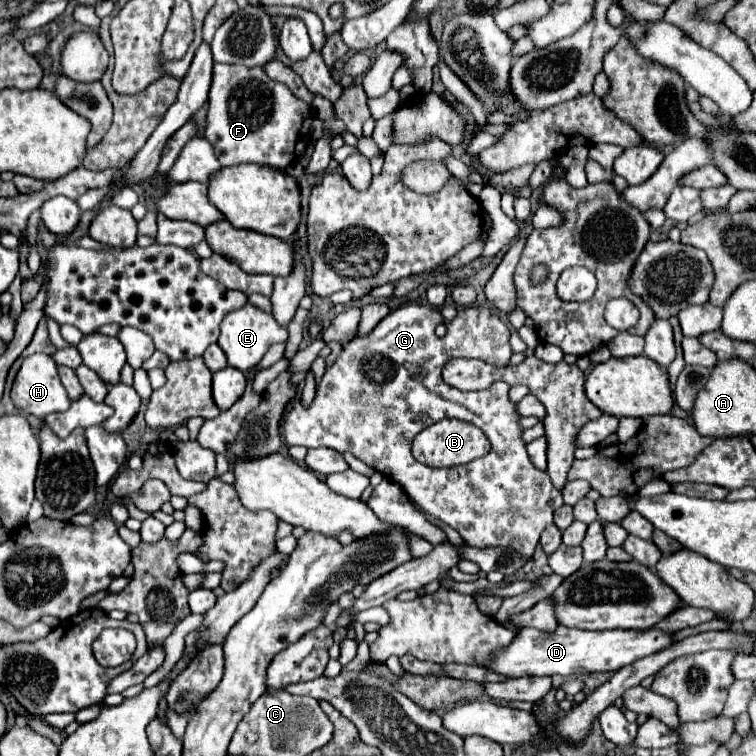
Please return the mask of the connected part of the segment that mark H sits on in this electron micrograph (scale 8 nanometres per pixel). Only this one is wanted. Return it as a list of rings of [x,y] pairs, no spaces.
[[[32,354],[32,356],[24,358],[22,368],[18,370],[14,386],[12,386],[12,400],[18,410],[22,410],[24,414],[38,416],[38,418],[44,418],[52,412],[64,412],[70,406],[70,400],[58,378],[56,362],[52,362],[52,358],[48,354]]]

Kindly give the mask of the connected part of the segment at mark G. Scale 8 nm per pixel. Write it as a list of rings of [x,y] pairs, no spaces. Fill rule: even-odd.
[[[410,302],[396,310],[392,310],[380,324],[368,332],[368,336],[354,338],[348,342],[340,356],[326,368],[316,396],[310,406],[302,404],[300,394],[294,402],[288,404],[284,416],[282,416],[282,440],[290,446],[304,446],[304,448],[332,448],[338,452],[350,452],[362,462],[366,462],[370,468],[382,472],[386,478],[394,480],[402,486],[402,490],[428,514],[440,518],[448,526],[460,532],[466,544],[474,548],[486,548],[486,546],[510,546],[516,552],[520,552],[526,558],[532,558],[534,548],[538,544],[540,534],[546,526],[552,524],[554,510],[560,508],[562,494],[552,488],[552,482],[548,480],[548,474],[544,470],[538,470],[526,452],[526,442],[522,440],[522,426],[520,426],[520,414],[516,412],[516,404],[508,398],[510,386],[504,382],[494,382],[490,388],[480,392],[462,392],[458,388],[452,388],[442,380],[442,368],[452,358],[480,358],[492,366],[508,366],[508,360],[512,356],[510,348],[510,330],[500,320],[500,316],[488,308],[470,304],[464,308],[458,308],[458,314],[452,322],[446,322],[438,308],[432,308],[430,304],[418,304]],[[438,324],[446,324],[446,336],[438,338],[434,334]],[[420,412],[428,414],[430,422],[434,424],[442,418],[462,418],[486,432],[492,442],[492,450],[484,460],[474,460],[464,466],[452,466],[452,468],[430,468],[426,464],[420,464],[412,456],[412,440],[418,432],[422,432],[428,424],[422,424]]]

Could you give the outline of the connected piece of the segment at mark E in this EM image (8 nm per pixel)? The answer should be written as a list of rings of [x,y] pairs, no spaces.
[[[246,304],[244,308],[236,310],[236,312],[230,312],[222,326],[220,326],[220,338],[218,338],[218,346],[224,350],[226,358],[228,358],[228,364],[232,368],[238,368],[242,372],[248,372],[252,366],[256,366],[262,356],[266,354],[266,350],[272,346],[272,344],[278,344],[279,342],[286,342],[288,339],[288,331],[282,328],[274,320],[272,314],[252,306],[252,304]]]

